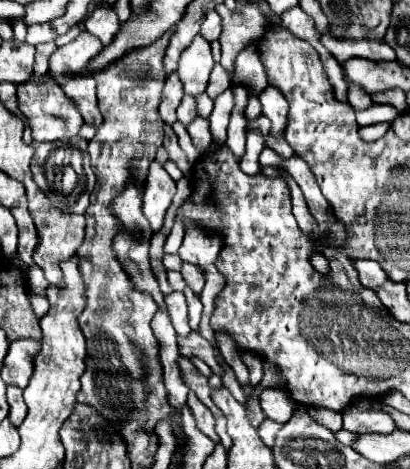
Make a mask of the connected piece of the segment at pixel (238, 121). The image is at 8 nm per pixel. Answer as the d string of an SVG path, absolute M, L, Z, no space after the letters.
M236 87L234 95L236 95L236 105L232 109L226 145L236 155L236 159L242 159L244 151L246 151L246 117L244 117L244 107L246 107L246 99L248 99L248 91L242 89L242 87Z

